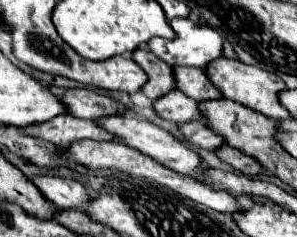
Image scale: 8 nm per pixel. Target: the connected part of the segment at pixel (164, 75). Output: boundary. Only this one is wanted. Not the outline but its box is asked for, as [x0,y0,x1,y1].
[131,48,175,100]

